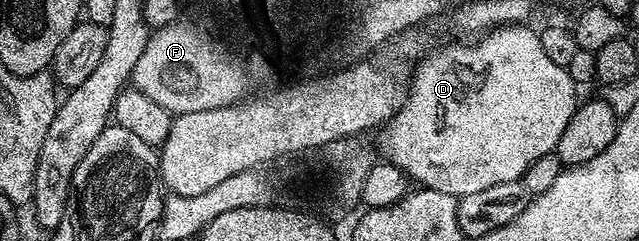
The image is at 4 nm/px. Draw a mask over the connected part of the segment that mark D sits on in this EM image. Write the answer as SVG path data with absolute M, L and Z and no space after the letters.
M527 24L500 26L482 35L476 41L479 42L476 46L443 46L440 50L433 51L420 64L416 78L409 82L409 97L404 101L403 107L396 110L394 118L382 127L383 135L378 135L377 142L381 147L382 157L391 162L398 170L403 171L412 183L417 182L415 184L420 187L462 196L473 192L485 192L485 188L493 188L495 184L520 181L529 168L529 164L533 164L533 160L541 160L546 154L552 153L572 116L575 115L577 84L569 76L566 66L553 64L553 60L549 60L549 56L545 56L545 48L541 48L538 33L534 29L531 31L529 27L530 25Z

